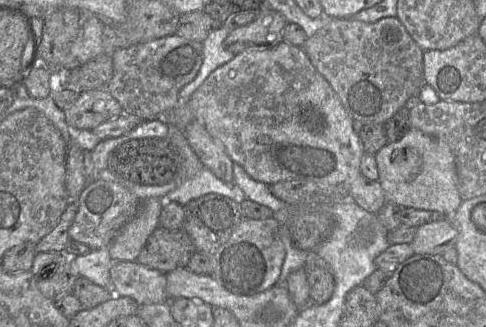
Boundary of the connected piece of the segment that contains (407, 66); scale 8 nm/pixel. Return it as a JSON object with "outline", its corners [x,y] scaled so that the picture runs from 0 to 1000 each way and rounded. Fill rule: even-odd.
{"outline":[[[817,52],[751,70],[724,55],[685,55],[621,144],[652,217],[675,248],[710,336],[745,379],[792,379],[823,333],[858,297],[872,260],[872,156],[848,119]]]}

